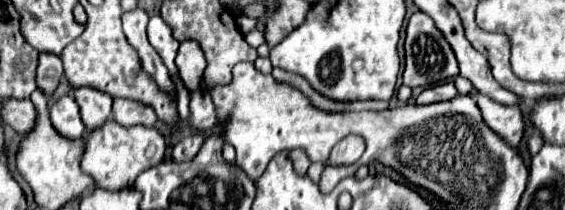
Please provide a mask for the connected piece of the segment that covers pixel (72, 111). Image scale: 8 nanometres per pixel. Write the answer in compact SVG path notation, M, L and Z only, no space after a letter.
M71 95L61 97L49 111L51 115L51 123L53 127L69 137L69 139L77 139L83 133L83 123L81 123L81 115L79 115L79 105L75 103L75 99Z

